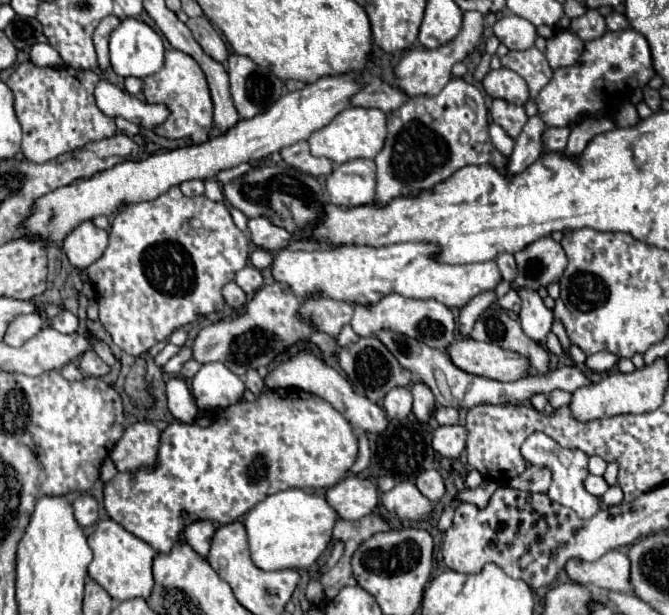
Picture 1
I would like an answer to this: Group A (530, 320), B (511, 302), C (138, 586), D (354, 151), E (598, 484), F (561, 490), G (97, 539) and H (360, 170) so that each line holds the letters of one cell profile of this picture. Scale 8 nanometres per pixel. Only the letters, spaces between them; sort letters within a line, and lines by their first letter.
A
B
C G
D
E
F
H

